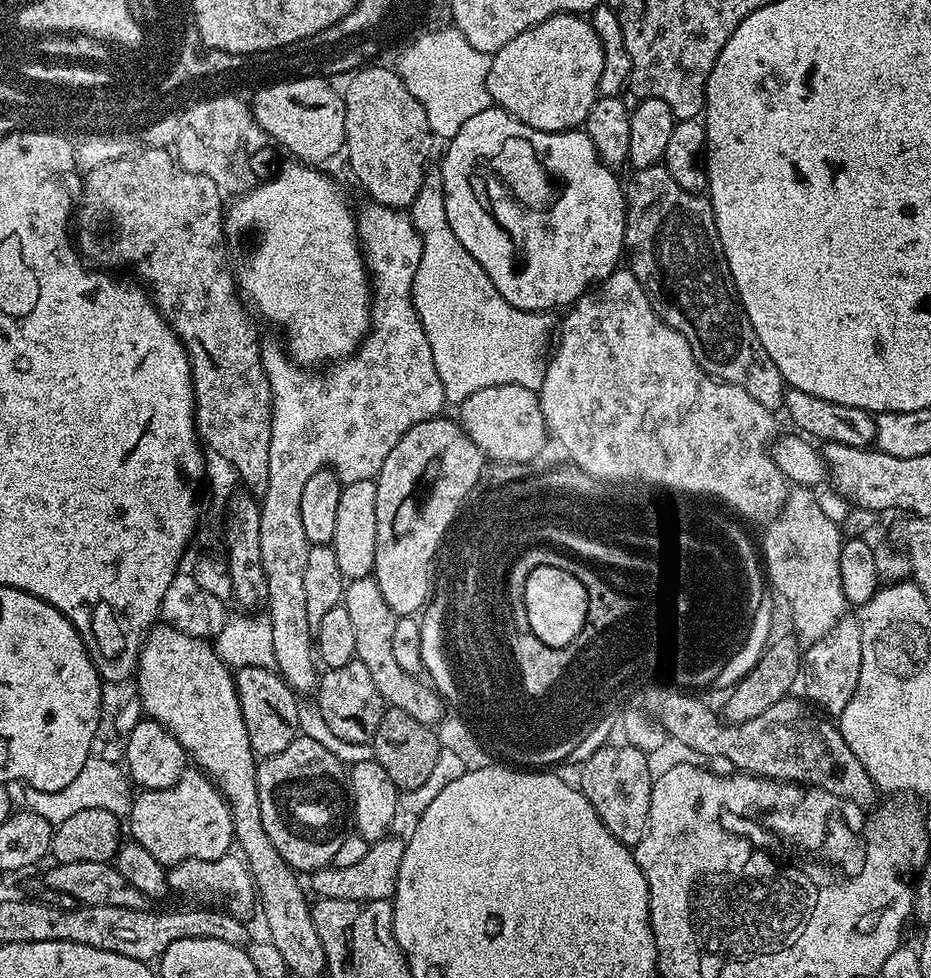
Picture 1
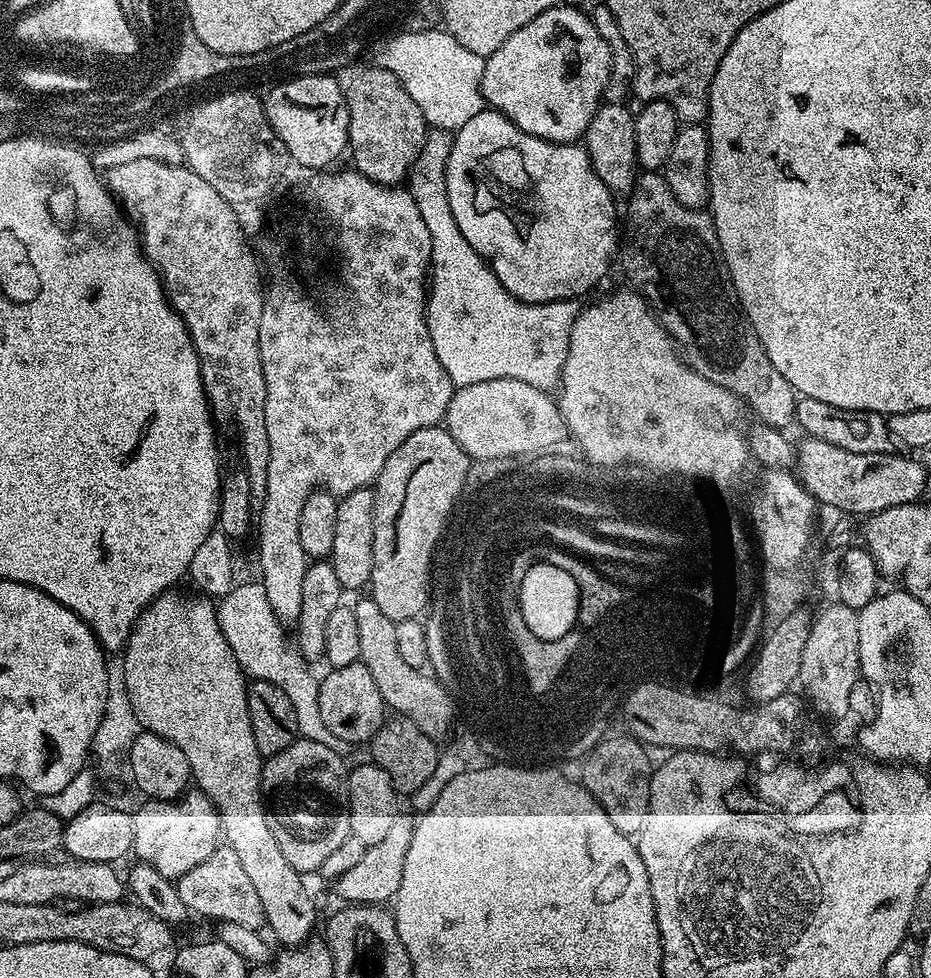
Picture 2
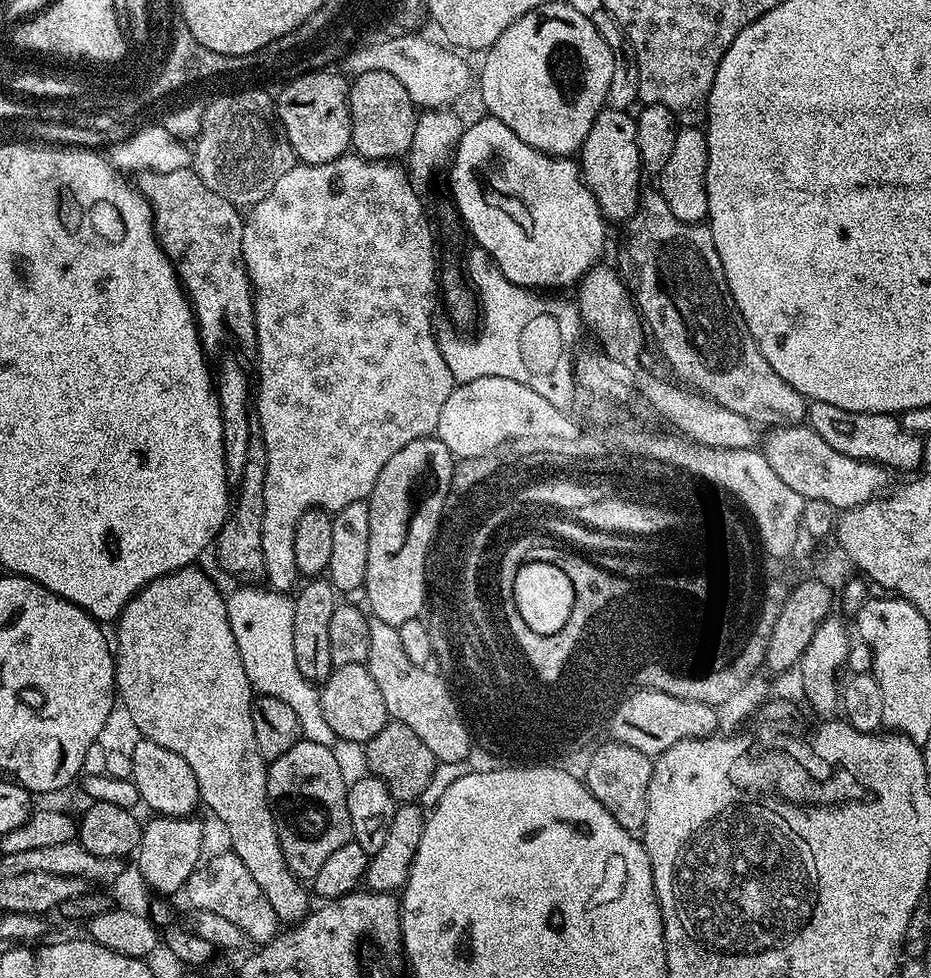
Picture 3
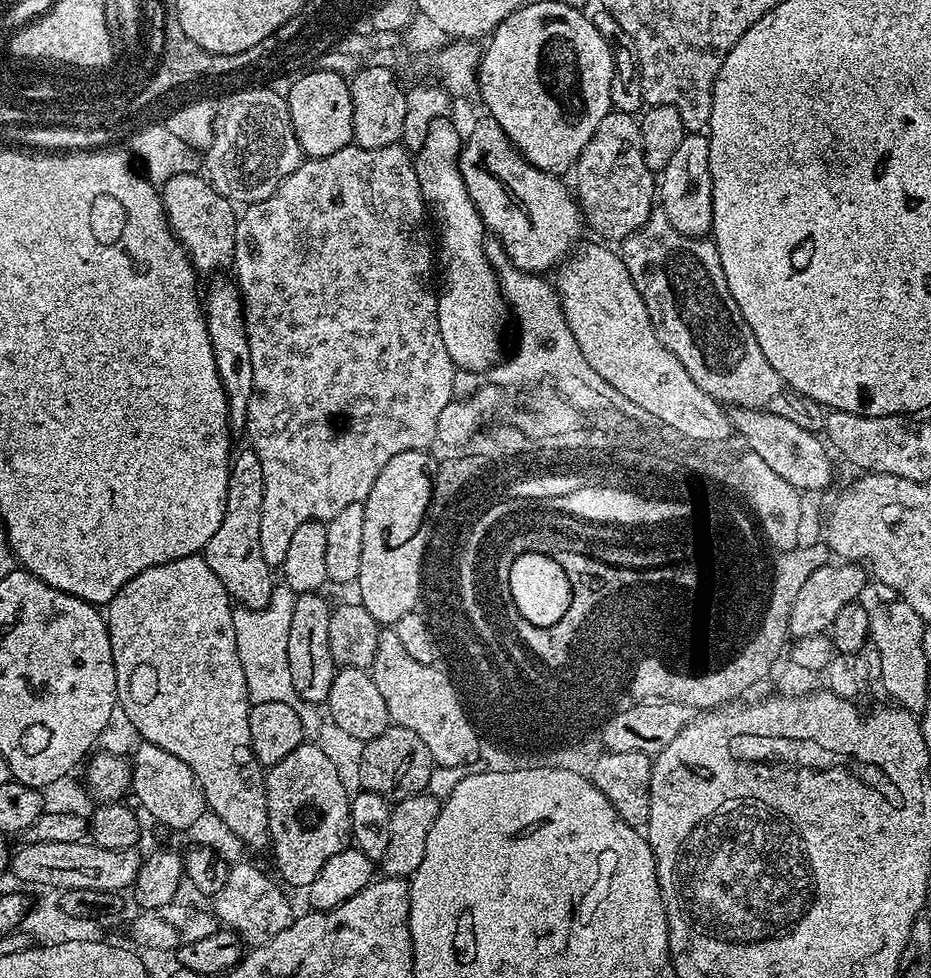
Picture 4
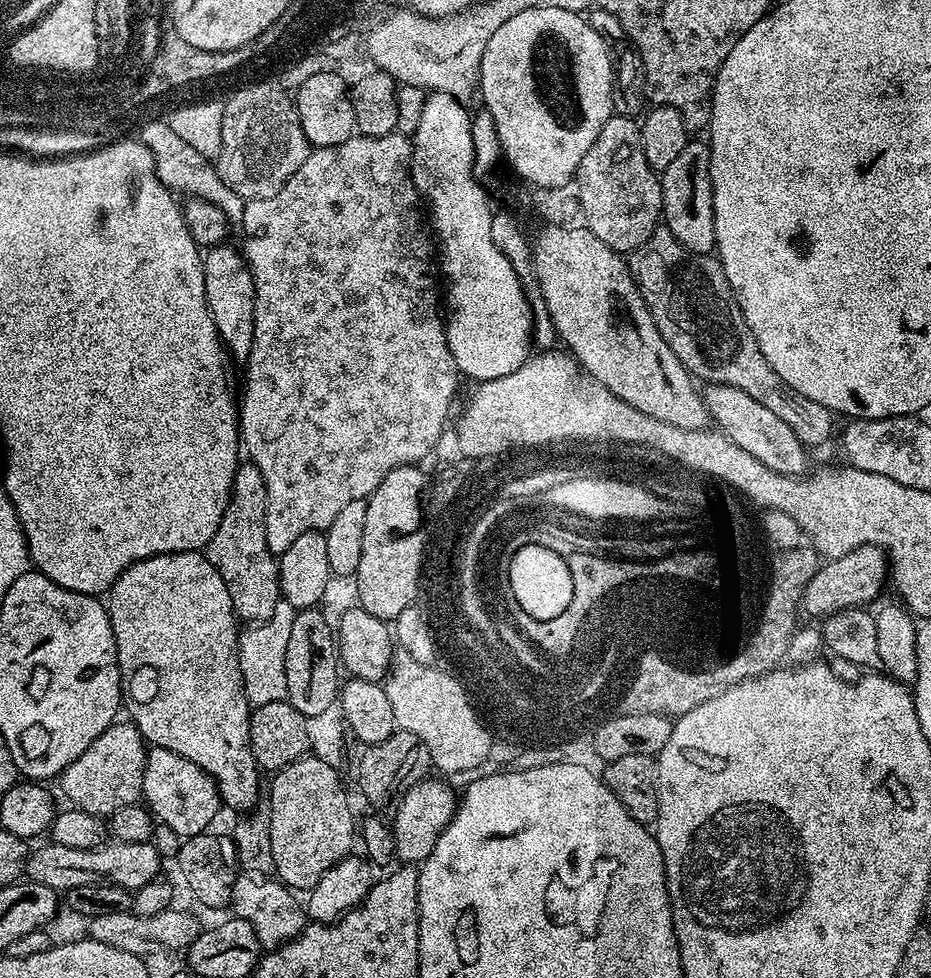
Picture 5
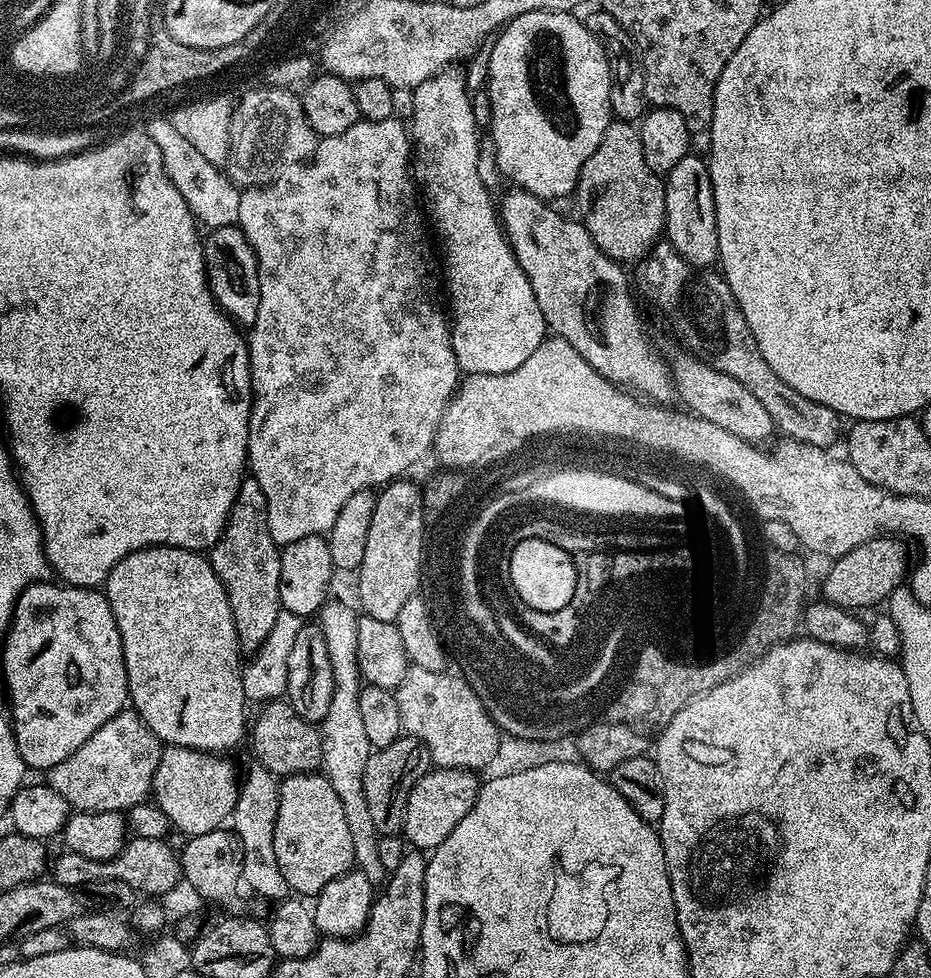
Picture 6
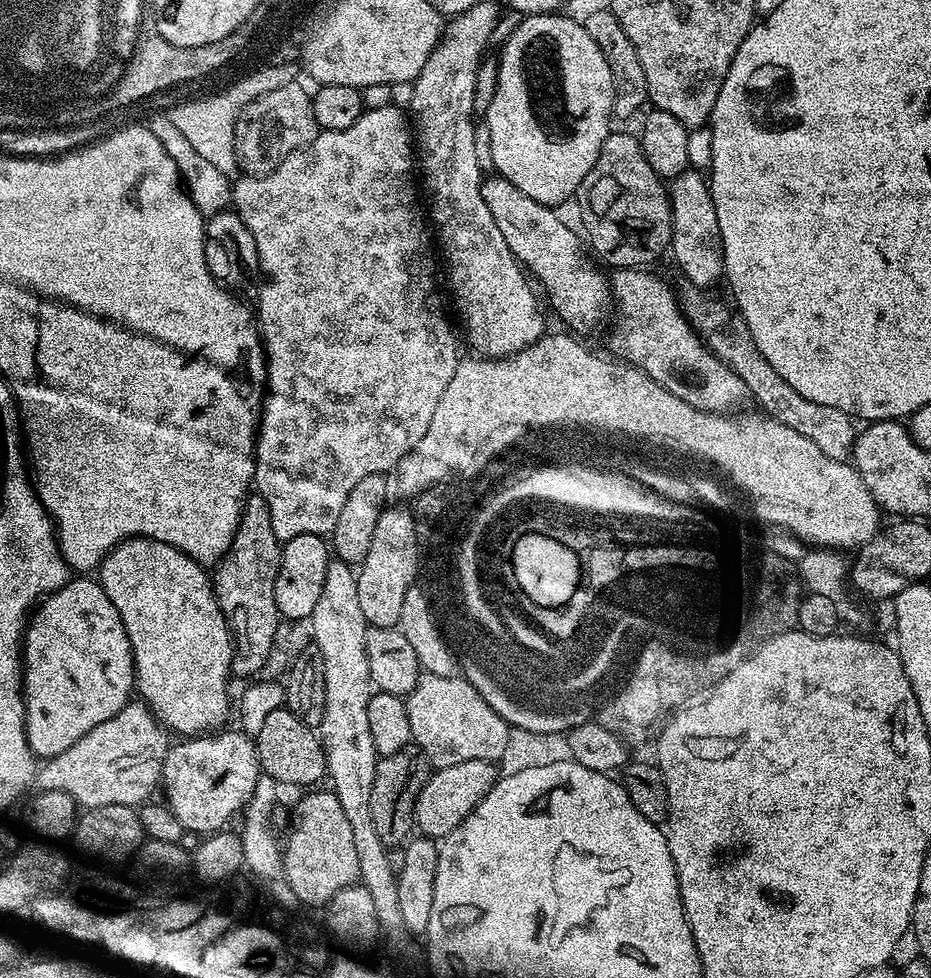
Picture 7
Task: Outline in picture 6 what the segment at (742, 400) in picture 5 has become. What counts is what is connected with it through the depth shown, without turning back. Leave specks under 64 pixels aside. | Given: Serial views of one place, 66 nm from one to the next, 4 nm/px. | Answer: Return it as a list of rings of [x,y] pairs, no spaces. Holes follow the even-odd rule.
[[[683,354],[670,360],[670,371],[675,395],[691,415],[701,416],[706,422],[714,422],[714,426],[722,426],[722,430],[730,430],[730,434],[738,434],[738,438],[749,440],[757,446],[763,445],[774,433],[774,425],[770,414],[766,414],[766,406],[742,386],[730,374],[722,374],[714,370],[711,364],[691,354]]]

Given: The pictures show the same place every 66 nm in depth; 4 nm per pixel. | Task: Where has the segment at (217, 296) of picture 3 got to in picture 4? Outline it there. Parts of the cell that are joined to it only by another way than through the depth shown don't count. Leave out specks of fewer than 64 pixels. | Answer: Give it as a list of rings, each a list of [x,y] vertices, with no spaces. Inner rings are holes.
[[[195,173],[170,178],[162,186],[162,199],[168,225],[171,226],[172,233],[180,239],[183,248],[188,251],[197,273],[216,274],[232,264],[238,219],[238,212],[232,201],[213,190],[203,175]]]

